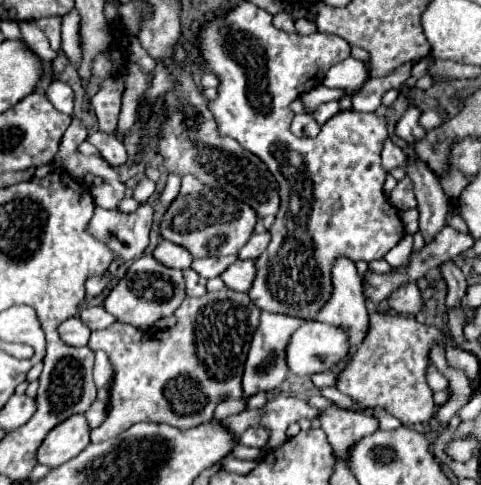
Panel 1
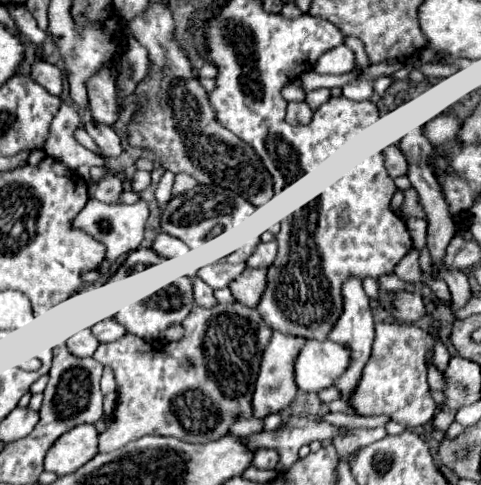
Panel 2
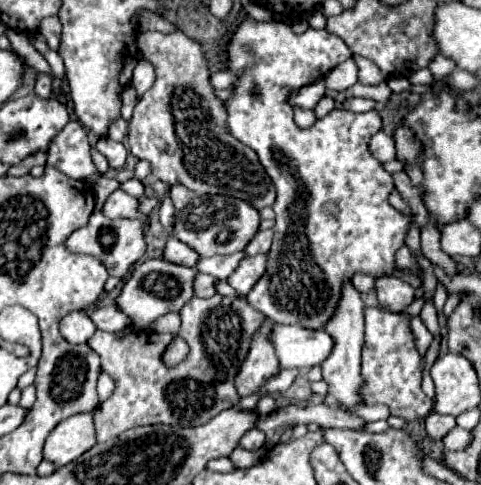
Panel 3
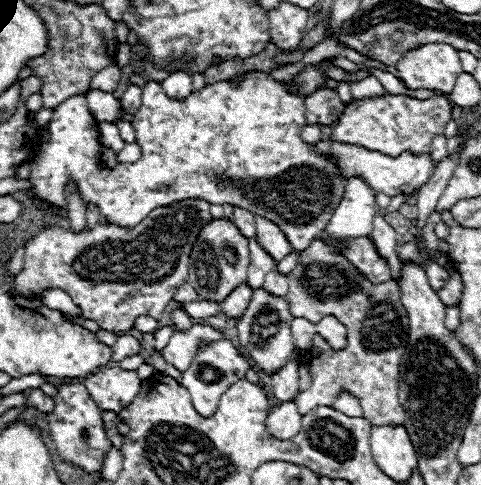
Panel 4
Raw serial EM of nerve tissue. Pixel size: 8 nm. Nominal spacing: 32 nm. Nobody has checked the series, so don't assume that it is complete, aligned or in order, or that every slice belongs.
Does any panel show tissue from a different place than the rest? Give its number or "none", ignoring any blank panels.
none

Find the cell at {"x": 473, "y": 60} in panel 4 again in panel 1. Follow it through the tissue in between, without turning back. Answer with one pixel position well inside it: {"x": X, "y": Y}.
{"x": 471, "y": 410}

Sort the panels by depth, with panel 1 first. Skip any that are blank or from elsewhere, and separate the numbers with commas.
1, 2, 3, 4

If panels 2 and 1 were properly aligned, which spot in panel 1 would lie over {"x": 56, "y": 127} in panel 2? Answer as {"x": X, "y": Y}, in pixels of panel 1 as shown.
{"x": 64, "y": 141}

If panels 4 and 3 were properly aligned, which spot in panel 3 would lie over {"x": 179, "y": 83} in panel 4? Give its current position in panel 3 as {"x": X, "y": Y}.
{"x": 382, "y": 146}

